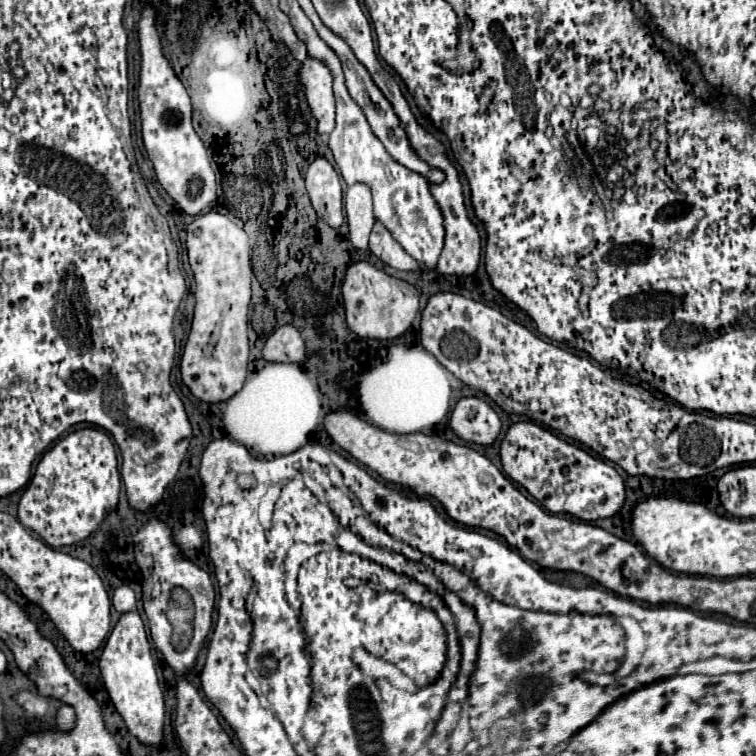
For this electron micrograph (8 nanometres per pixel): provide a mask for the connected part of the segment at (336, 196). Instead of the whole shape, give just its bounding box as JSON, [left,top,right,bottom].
[305,157,343,229]

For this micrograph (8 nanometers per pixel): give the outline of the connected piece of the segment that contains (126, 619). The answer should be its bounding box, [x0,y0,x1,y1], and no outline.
[99,611,165,747]

